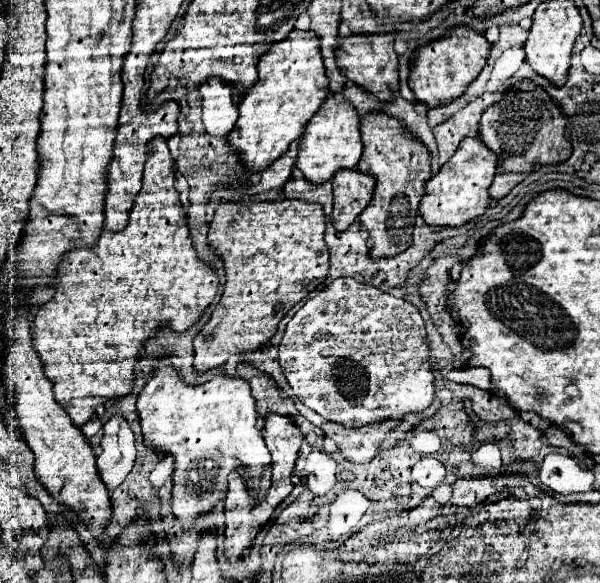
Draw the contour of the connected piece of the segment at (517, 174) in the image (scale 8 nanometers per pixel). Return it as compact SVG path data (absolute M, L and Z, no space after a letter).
M511 89L501 95L501 101L493 103L481 115L479 139L497 155L497 175L489 189L491 199L505 197L517 183L525 179L535 167L545 163L561 163L571 155L571 143L567 139L569 117L563 113L561 105L543 89L533 91Z

